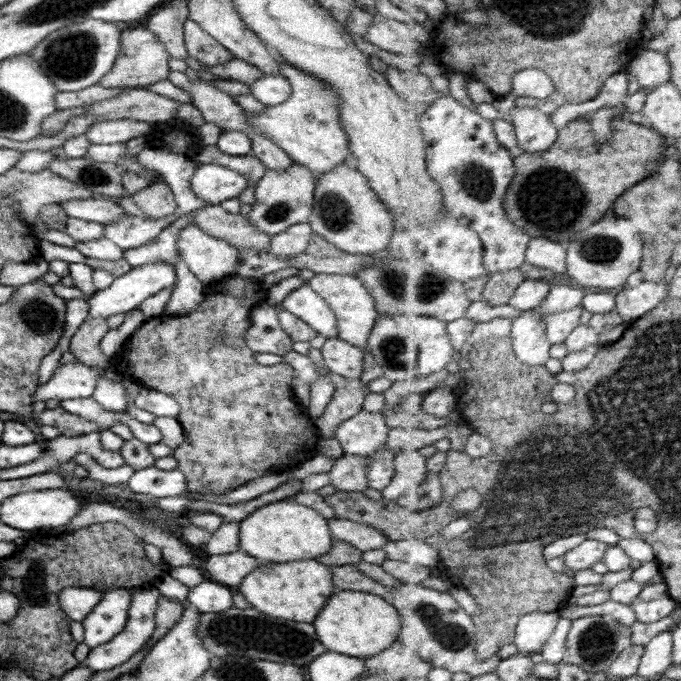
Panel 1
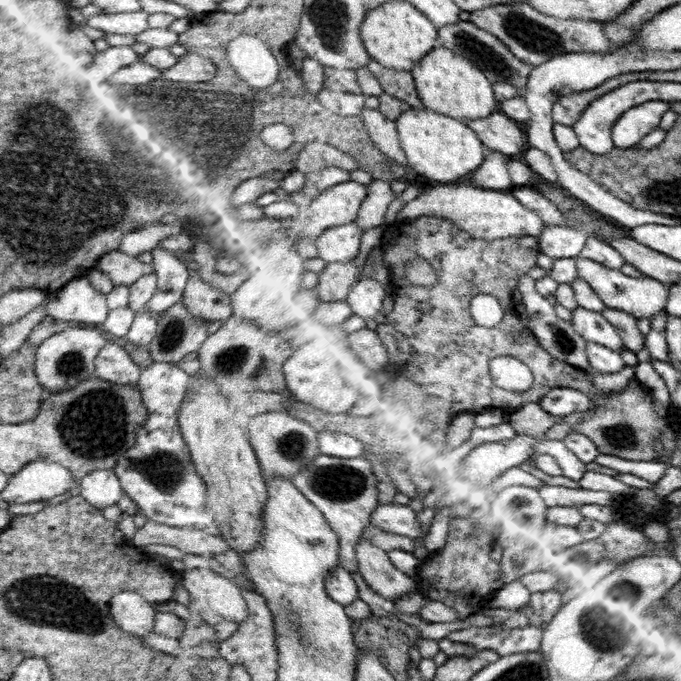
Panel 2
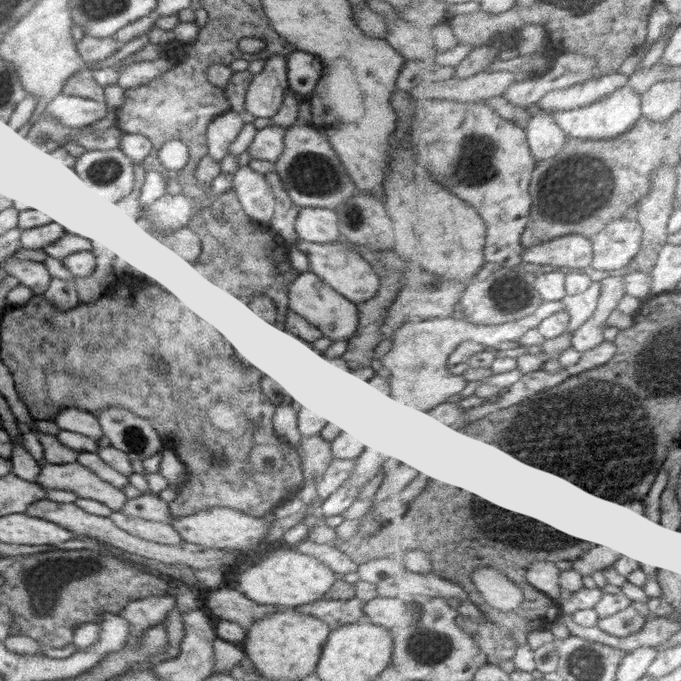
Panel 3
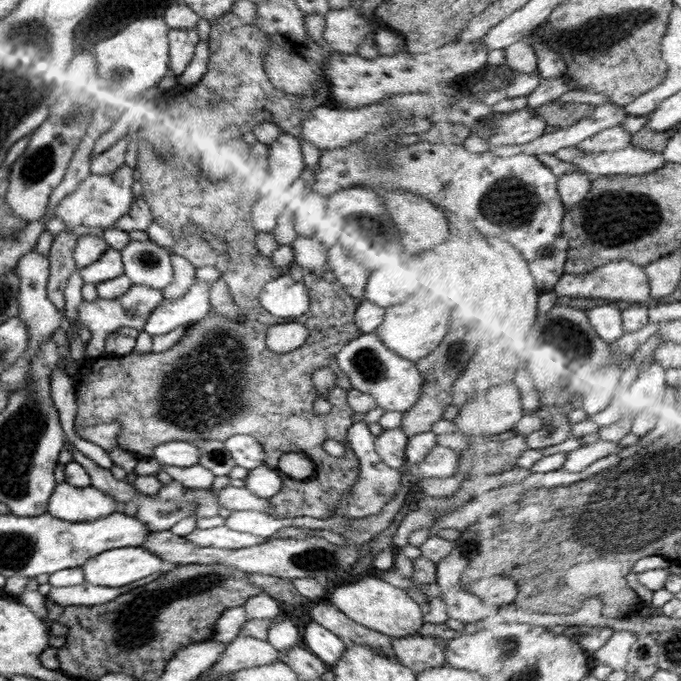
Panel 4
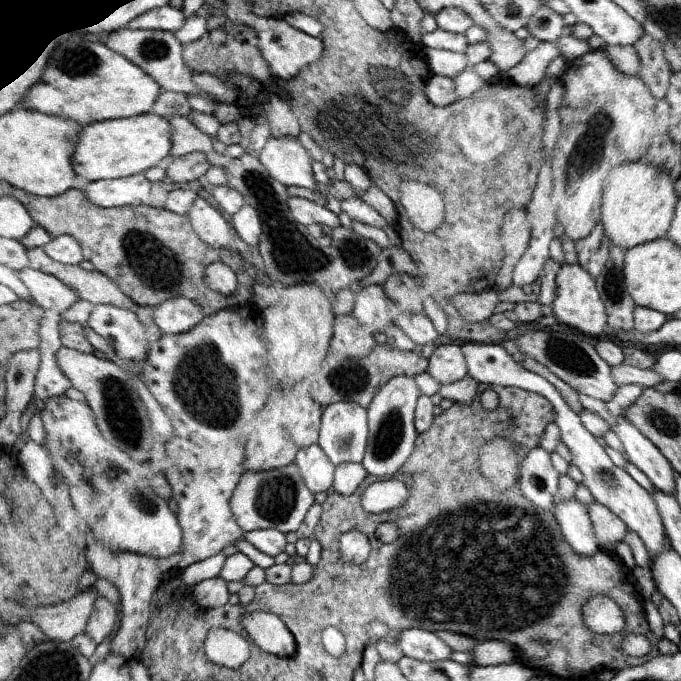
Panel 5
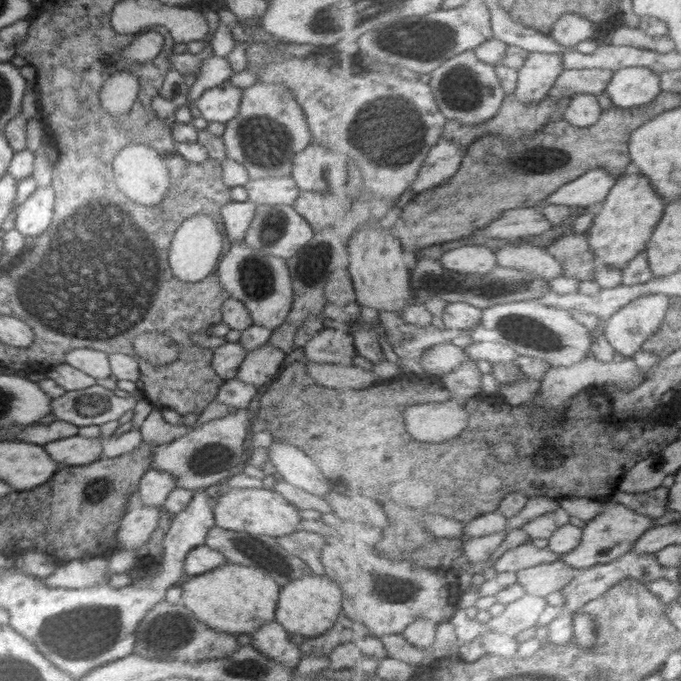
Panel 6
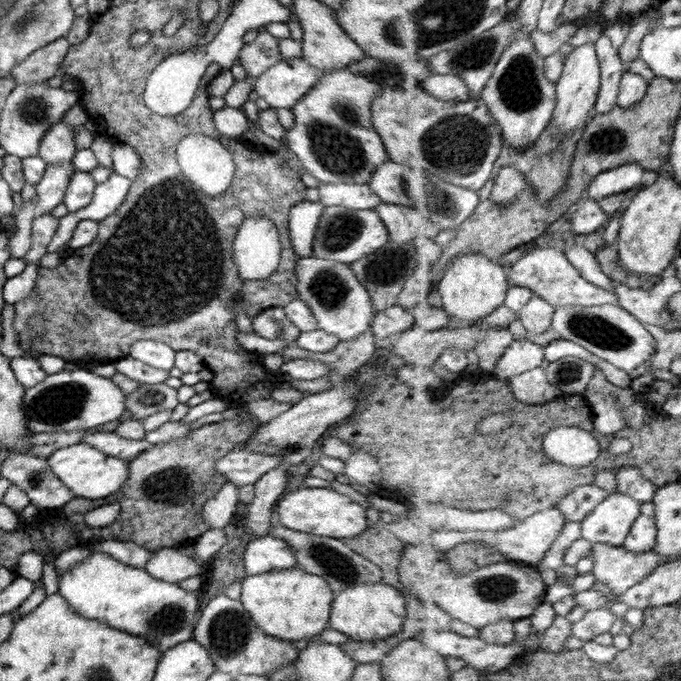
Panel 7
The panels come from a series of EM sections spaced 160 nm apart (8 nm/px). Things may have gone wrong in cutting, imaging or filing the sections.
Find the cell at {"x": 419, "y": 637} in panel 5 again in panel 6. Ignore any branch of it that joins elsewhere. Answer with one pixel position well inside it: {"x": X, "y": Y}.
{"x": 30, "y": 218}

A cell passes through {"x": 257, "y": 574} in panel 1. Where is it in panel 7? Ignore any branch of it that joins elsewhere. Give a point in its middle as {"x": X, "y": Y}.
{"x": 290, "y": 605}

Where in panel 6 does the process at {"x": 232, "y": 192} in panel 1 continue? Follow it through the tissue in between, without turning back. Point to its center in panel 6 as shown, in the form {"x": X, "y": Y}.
{"x": 221, "y": 104}

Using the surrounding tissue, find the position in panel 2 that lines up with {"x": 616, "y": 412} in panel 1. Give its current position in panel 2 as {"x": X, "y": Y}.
{"x": 107, "y": 197}

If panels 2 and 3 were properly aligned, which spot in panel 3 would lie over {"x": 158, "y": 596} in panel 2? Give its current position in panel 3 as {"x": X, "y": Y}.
{"x": 466, "y": 17}

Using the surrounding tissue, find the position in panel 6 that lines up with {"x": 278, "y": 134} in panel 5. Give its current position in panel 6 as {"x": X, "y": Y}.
{"x": 556, "y": 328}

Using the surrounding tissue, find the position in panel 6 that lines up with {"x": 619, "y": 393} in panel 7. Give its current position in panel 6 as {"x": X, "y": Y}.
{"x": 559, "y": 412}

